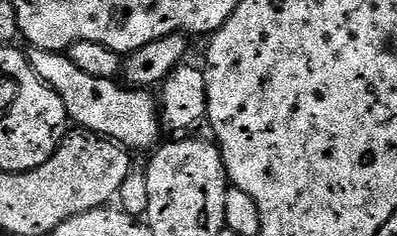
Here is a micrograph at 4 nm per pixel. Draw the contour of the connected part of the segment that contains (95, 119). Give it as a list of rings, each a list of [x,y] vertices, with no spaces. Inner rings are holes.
[[[32,47],[27,50],[27,55],[36,74],[56,92],[58,99],[62,99],[62,107],[66,107],[73,126],[97,133],[99,137],[109,137],[129,151],[151,150],[161,140],[162,109],[149,90],[133,89],[124,83],[115,85],[117,82],[110,77],[98,79],[98,75],[86,75],[86,71],[81,71],[68,58],[67,52],[55,53]]]

